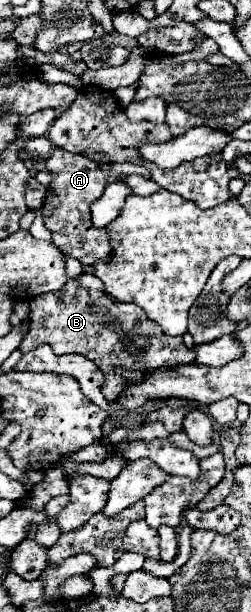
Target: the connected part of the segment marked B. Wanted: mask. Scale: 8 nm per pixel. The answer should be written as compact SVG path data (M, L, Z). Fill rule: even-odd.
M90 273L80 275L80 279L76 279L76 283L66 283L60 291L36 295L36 299L32 299L30 331L20 345L22 355L26 355L28 351L36 349L42 343L48 343L56 355L76 353L76 355L84 355L86 359L96 363L96 367L104 373L104 379L106 379L104 397L108 401L114 401L118 391L122 391L122 387L124 387L124 379L116 373L116 367L124 367L130 371L154 371L160 367L176 367L176 365L184 365L184 363L194 363L194 353L184 345L182 337L164 335L160 325L152 323L152 319L148 319L144 309L140 309L138 305L120 303L120 301L112 299L112 295L106 293L104 283L100 279L96 279L96 275L90 275Z

